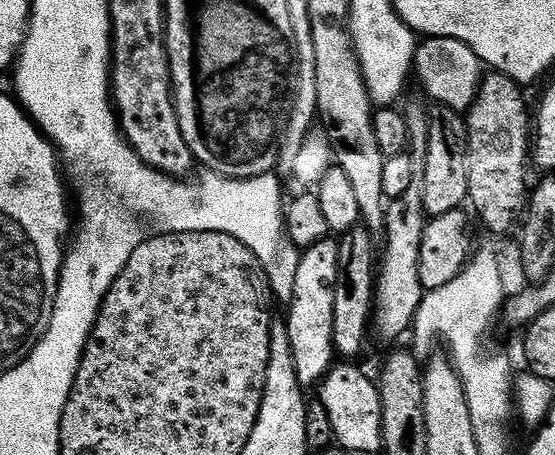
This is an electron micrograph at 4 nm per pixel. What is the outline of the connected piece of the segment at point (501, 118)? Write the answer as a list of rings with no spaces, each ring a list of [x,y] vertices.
[[[489,71],[483,75],[477,95],[464,116],[468,128],[469,192],[467,197],[485,226],[496,236],[508,233],[513,228],[514,222],[519,221],[527,205],[526,162],[528,166],[532,122],[530,108],[527,108],[521,90],[523,90],[521,85],[511,80],[507,74]]]

